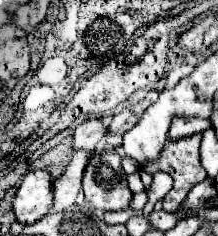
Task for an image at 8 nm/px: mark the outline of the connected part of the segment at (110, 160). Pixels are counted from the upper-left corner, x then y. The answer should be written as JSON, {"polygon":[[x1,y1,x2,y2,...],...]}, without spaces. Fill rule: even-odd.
{"polygon":[[117,151,95,153,83,173,85,199,101,211,121,211,129,207,133,193,127,187,127,175]]}

